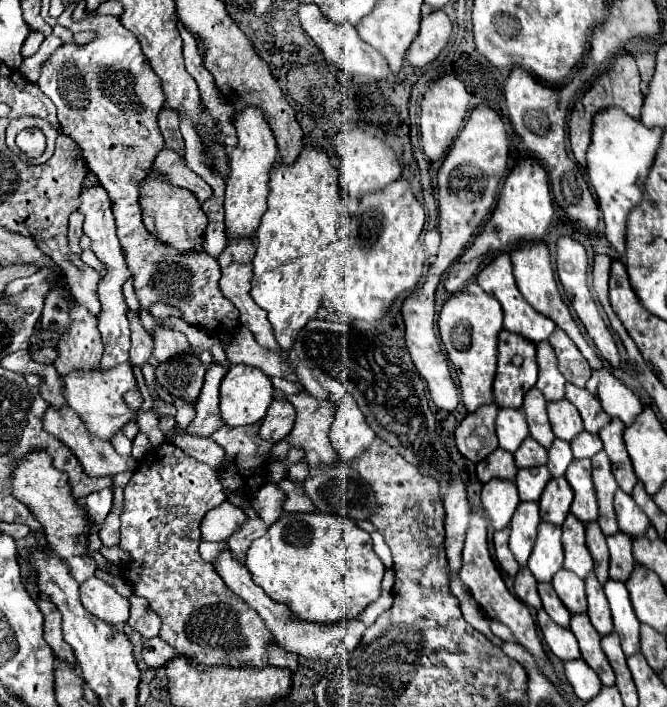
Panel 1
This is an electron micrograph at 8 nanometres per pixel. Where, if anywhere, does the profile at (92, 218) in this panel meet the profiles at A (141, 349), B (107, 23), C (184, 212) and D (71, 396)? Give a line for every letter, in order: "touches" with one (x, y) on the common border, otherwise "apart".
A: touches (129, 336)
B: touches (115, 229)
C: apart
D: touches (113, 365)

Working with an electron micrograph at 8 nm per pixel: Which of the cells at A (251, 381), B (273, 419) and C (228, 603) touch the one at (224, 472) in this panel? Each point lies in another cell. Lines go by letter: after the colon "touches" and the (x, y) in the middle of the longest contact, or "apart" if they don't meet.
A: touches (240, 425)
B: touches (261, 437)
C: touches (219, 481)

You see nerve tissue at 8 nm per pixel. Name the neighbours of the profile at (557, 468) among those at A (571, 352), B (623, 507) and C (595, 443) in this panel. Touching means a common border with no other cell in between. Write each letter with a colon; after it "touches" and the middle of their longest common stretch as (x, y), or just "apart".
A: apart
B: apart
C: touches (571, 450)

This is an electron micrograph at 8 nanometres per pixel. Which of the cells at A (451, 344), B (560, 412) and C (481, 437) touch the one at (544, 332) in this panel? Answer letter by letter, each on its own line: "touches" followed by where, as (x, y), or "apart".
A: touches (495, 298)
B: apart
C: apart

